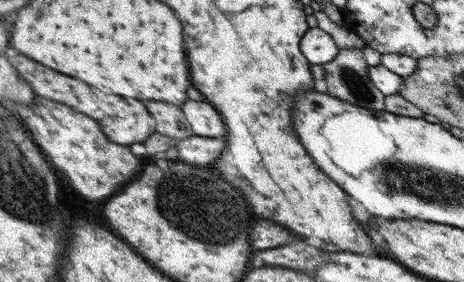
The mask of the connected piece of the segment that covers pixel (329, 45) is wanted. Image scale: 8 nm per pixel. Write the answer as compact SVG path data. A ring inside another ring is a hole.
M318 28L307 29L299 40L298 46L309 65L321 66L329 63L338 50L333 39Z

